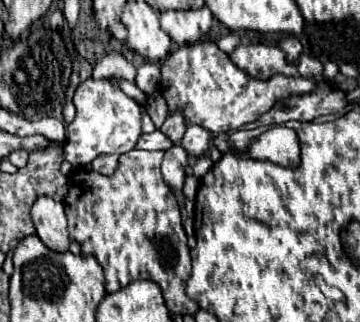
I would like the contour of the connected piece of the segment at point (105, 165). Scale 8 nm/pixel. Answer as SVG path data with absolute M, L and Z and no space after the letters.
M100 154L100 158L92 160L92 168L102 174L112 174L114 168L118 166L118 156L116 154Z

